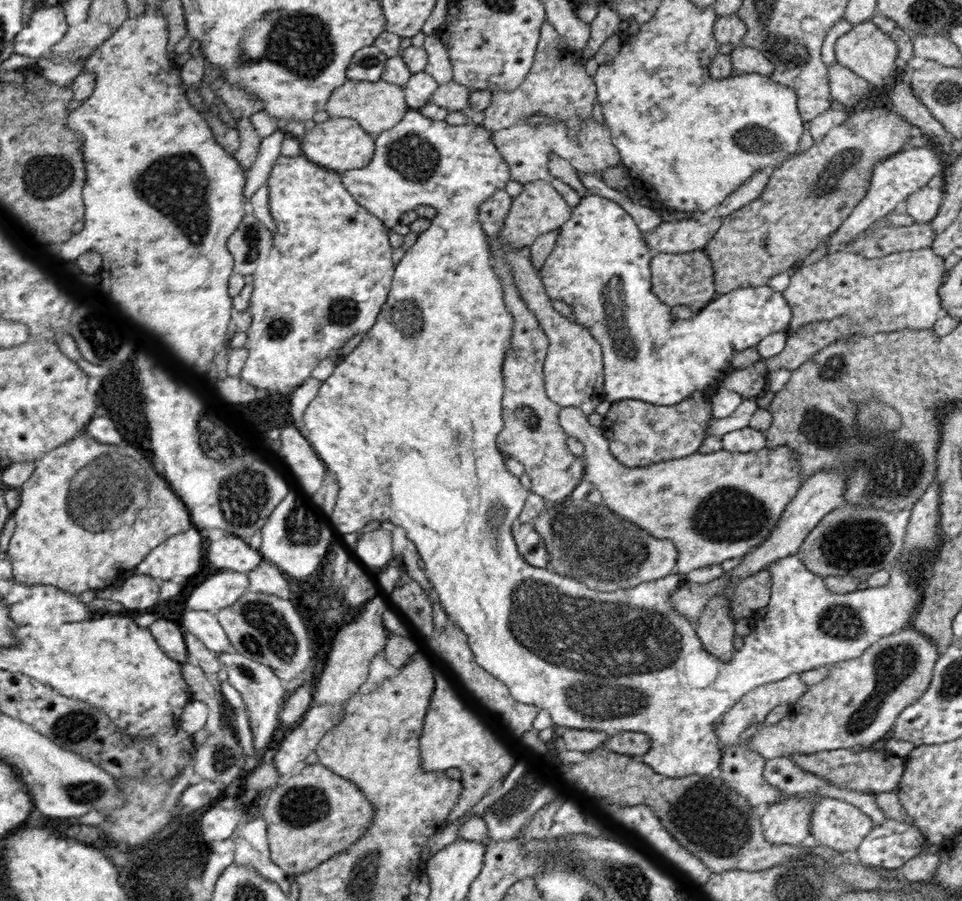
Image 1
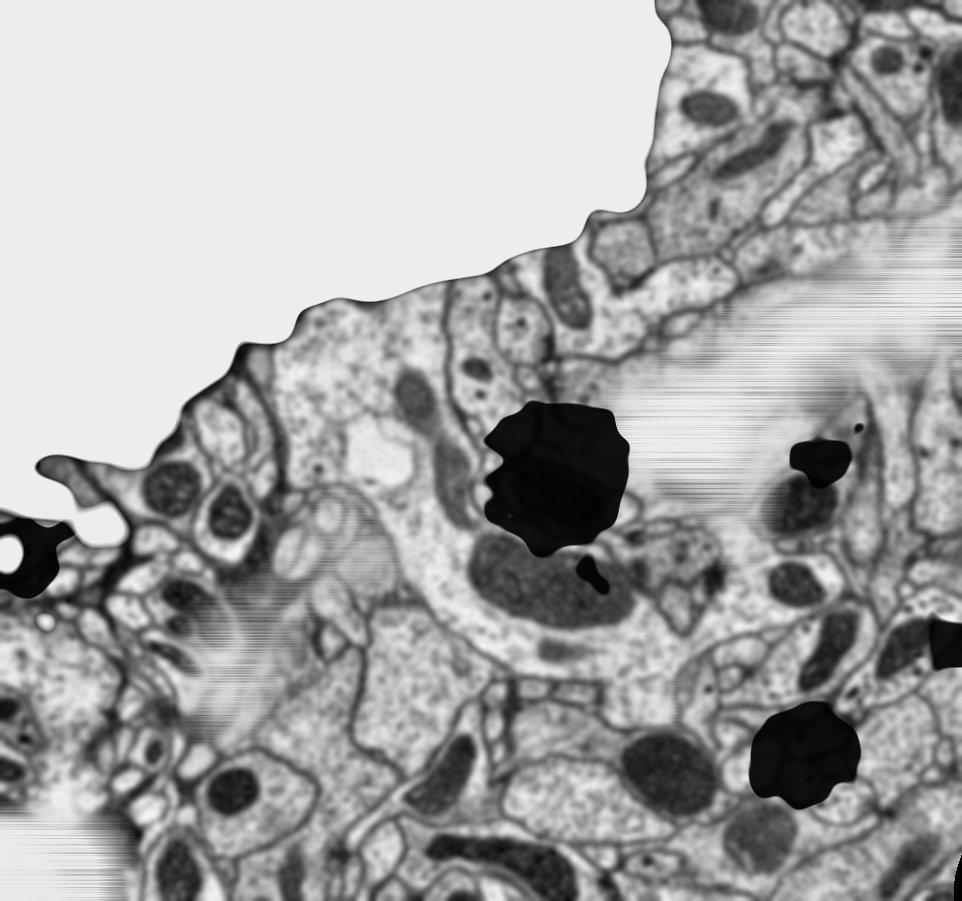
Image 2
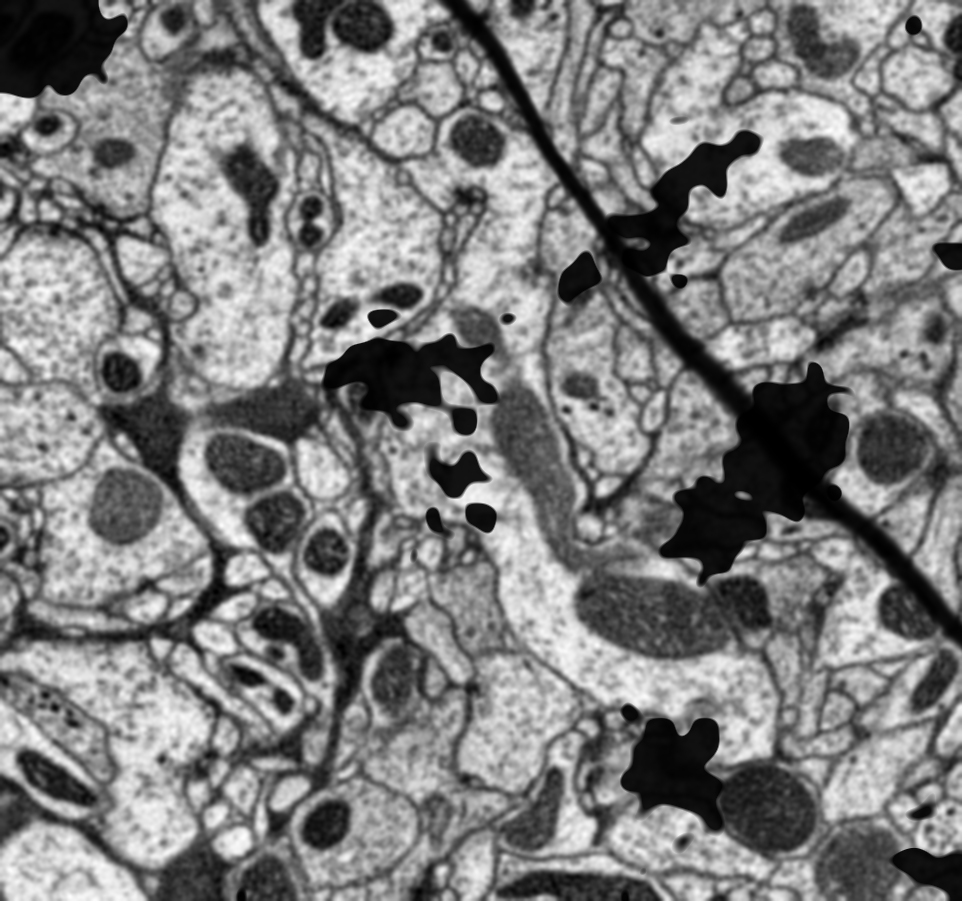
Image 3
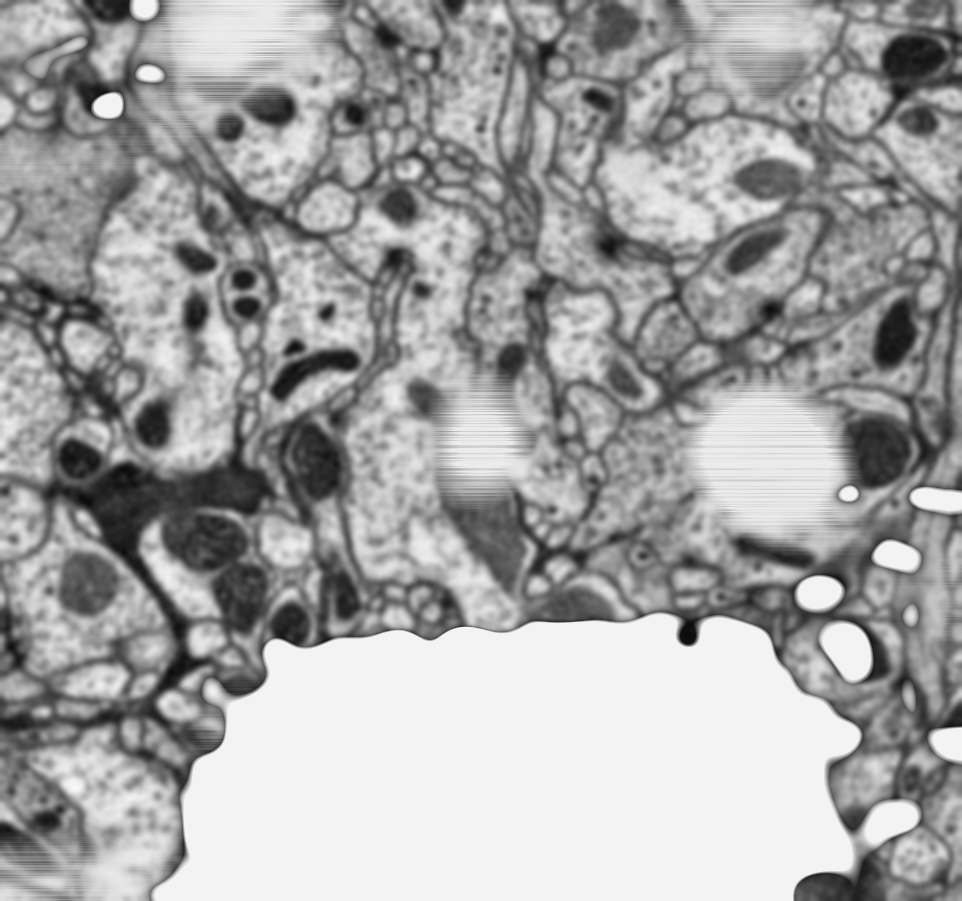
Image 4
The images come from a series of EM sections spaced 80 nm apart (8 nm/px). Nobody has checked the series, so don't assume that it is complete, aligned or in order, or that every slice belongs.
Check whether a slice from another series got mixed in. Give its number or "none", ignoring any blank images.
none

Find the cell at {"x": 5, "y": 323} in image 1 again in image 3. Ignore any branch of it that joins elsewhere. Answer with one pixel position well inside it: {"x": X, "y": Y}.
{"x": 0, "y": 361}

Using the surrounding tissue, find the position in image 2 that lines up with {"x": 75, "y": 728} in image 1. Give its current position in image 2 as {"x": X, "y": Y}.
{"x": 4, "y": 710}

